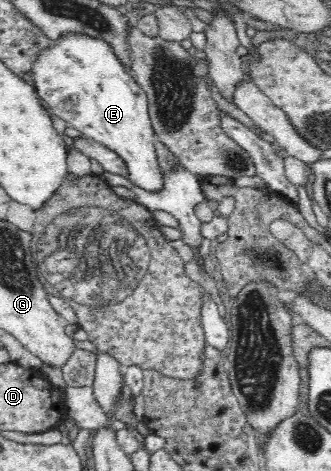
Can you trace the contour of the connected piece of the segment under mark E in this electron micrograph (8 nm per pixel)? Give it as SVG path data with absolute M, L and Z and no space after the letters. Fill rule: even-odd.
M67 35L64 39L54 42L52 48L43 50L33 67L32 78L38 96L48 104L52 114L66 120L67 127L80 131L120 155L125 164L127 179L136 188L154 194L164 190L164 173L156 154L156 139L151 126L147 95L134 76L114 57L108 44L82 35Z

